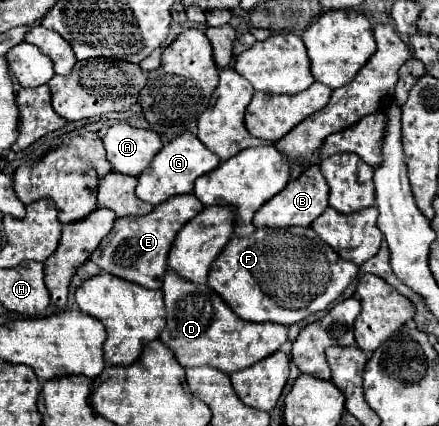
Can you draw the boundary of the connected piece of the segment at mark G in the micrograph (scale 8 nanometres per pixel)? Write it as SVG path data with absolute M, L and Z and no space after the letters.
M183 133L179 137L175 137L171 143L167 143L157 155L155 159L151 161L151 167L149 171L143 171L139 175L139 183L137 183L137 197L145 203L151 203L151 205L159 205L163 201L167 201L169 197L173 195L185 195L185 193L191 193L193 191L193 183L199 175L205 175L213 169L217 169L221 163L221 159L211 153L193 133Z

